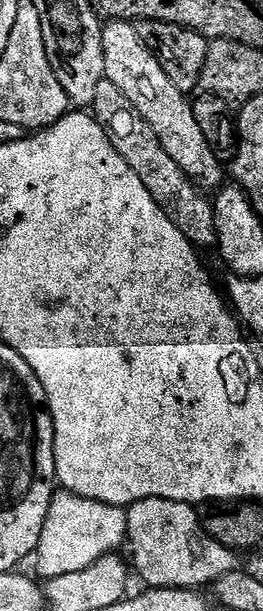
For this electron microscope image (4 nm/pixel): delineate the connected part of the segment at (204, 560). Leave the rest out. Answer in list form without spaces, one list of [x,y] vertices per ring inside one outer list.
[[[142,499],[138,503],[127,506],[128,540],[126,549],[132,552],[130,565],[145,581],[148,589],[191,589],[199,590],[199,585],[211,586],[213,582],[222,579],[228,572],[238,569],[238,553],[223,546],[212,538],[201,525],[201,517],[193,506],[184,501],[170,499]]]

